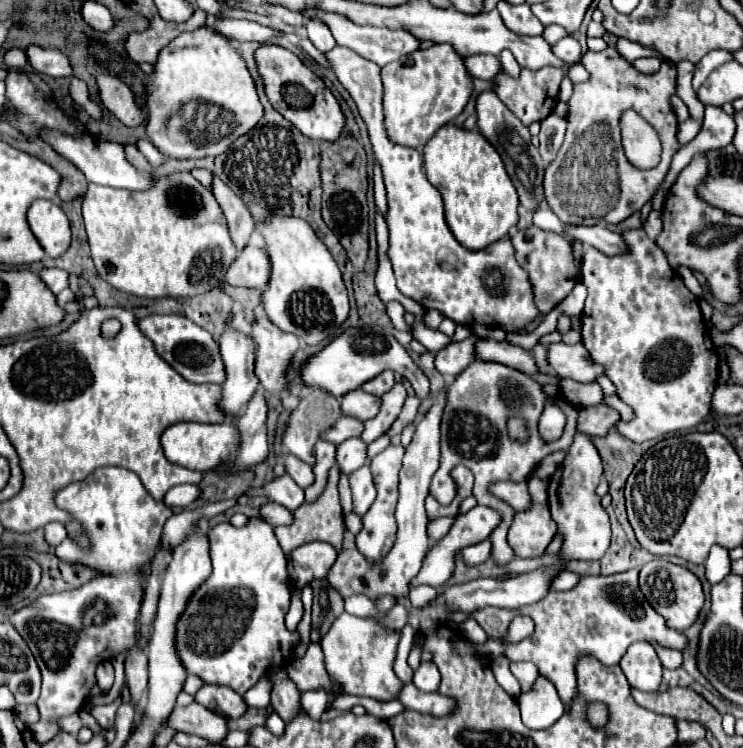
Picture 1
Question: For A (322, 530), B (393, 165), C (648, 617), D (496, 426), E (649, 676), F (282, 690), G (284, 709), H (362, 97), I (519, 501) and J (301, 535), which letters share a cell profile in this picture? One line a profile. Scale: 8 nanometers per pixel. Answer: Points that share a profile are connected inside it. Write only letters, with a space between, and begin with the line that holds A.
A J
B H
C
D
E
F G
I

